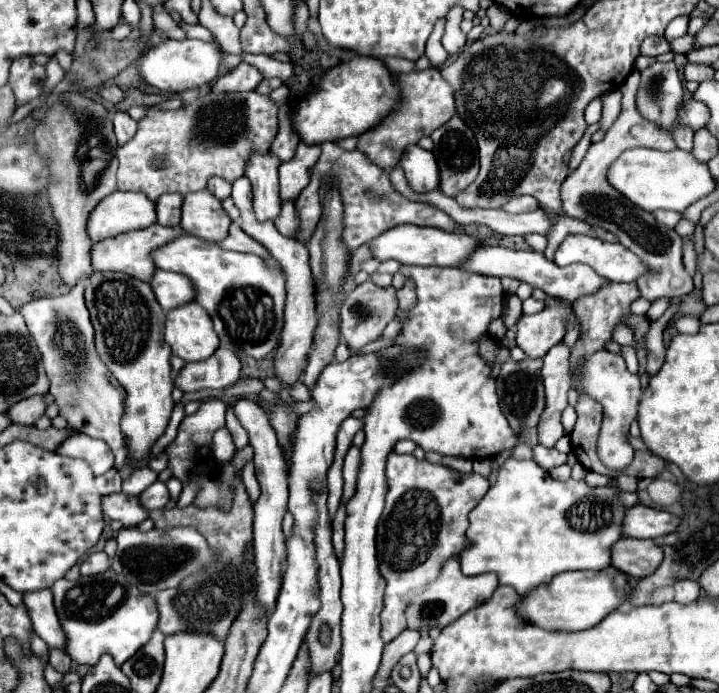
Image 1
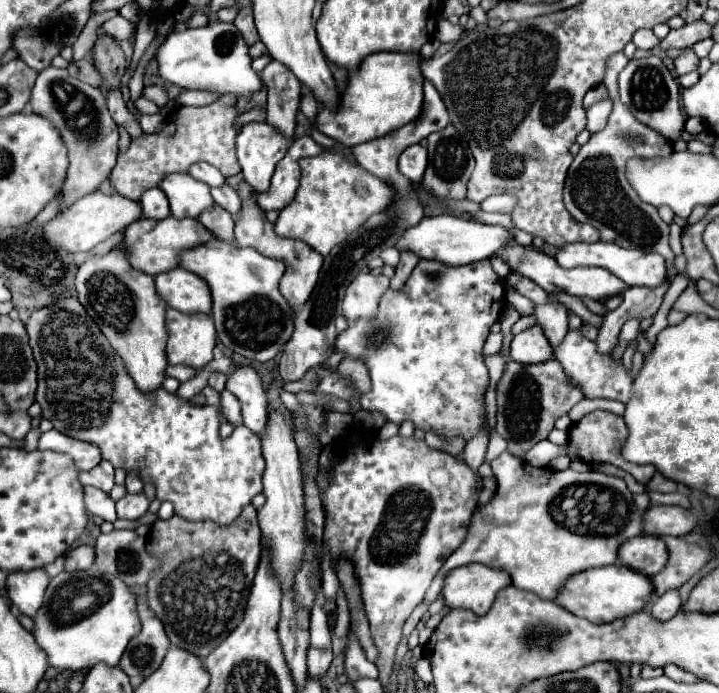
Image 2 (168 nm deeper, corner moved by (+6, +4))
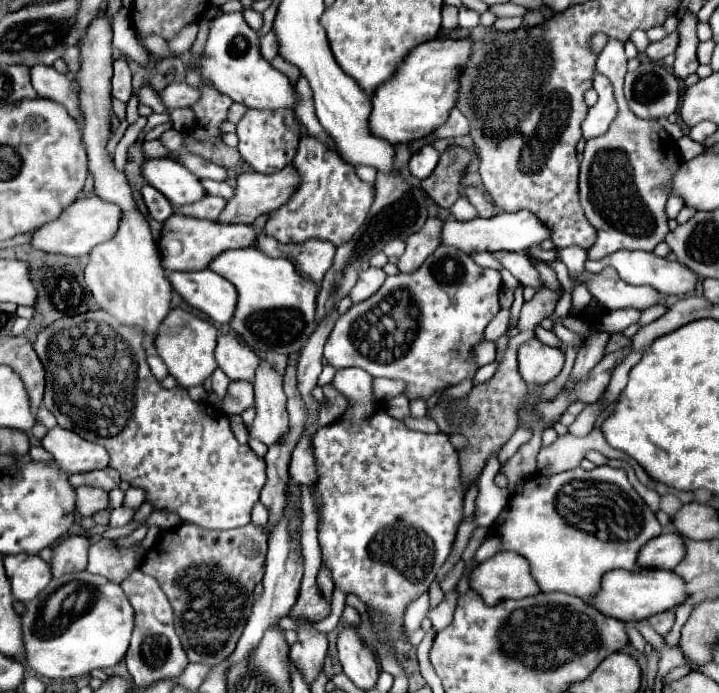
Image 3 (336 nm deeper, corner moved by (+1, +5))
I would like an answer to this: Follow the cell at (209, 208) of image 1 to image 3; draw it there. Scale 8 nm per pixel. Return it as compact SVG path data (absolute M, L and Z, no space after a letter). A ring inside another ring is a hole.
M169 158L145 160L141 174L153 188L165 194L175 208L193 204L207 194L195 174L191 174L181 162Z

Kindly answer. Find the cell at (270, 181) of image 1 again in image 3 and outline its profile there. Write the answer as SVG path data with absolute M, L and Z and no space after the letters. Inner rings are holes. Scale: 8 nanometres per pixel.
M247 110L241 122L237 124L237 136L239 154L255 172L261 174L275 174L283 166L291 164L301 138L299 122L295 118L295 112L291 110Z

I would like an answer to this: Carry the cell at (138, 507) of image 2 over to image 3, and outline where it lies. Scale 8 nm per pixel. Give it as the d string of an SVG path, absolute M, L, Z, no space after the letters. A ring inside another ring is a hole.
M121 506L121 508L111 510L111 524L109 526L123 526L123 524L131 522L135 512L137 512L137 508L129 508L129 506Z

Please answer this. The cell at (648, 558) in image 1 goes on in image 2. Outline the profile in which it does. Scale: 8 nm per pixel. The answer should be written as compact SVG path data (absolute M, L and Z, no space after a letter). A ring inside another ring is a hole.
M640 535L640 537L628 539L620 547L618 557L622 565L634 571L640 571L648 577L654 577L666 565L668 551L666 551L666 543L660 537Z

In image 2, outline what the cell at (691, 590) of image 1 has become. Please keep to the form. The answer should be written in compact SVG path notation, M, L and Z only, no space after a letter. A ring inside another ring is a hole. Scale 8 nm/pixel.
M674 589L674 591L666 591L664 595L658 597L658 601L650 609L650 615L654 615L654 619L664 623L666 619L672 619L680 609L682 609L682 601L680 601L678 591Z

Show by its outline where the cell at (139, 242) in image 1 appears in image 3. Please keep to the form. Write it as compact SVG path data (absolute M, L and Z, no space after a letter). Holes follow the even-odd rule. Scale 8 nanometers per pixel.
M173 214L171 230L163 232L157 242L161 252L161 266L165 270L203 270L223 250L249 248L251 242L255 242L255 234L257 230L245 224L223 224L223 222L209 222L193 216Z

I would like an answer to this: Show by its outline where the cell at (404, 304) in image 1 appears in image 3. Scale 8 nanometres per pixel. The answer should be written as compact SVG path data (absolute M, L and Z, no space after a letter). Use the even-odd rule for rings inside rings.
M427 218L423 228L411 234L411 238L407 238L405 254L399 258L399 264L397 264L399 272L403 274L415 272L425 262L425 258L439 246L441 224L443 222L439 218Z

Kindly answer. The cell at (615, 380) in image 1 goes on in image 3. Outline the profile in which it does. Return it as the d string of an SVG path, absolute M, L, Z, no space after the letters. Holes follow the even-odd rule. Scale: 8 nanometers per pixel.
M537 326L535 328L535 336L543 342L543 344L547 344L547 346L553 346L553 348L563 348L563 342L551 332L551 330L545 330L545 328L541 328L541 326Z

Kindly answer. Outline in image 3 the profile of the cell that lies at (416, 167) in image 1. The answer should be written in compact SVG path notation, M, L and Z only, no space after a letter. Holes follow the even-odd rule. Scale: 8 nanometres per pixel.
M425 144L417 152L413 152L413 156L409 160L409 172L415 178L423 180L423 178L427 178L433 172L433 168L437 166L437 162L439 162L439 152L433 146Z

